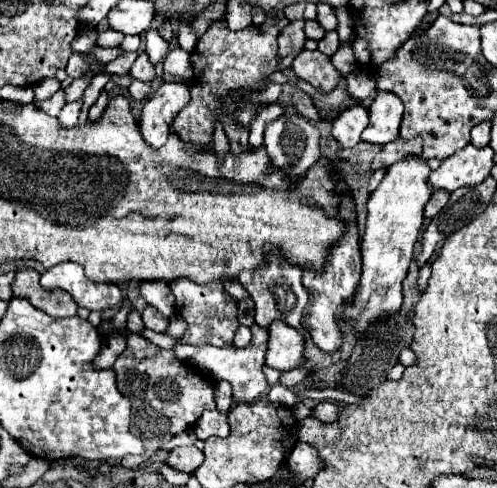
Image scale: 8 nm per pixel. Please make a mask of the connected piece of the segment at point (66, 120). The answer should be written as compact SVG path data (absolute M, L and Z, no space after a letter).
M81 99L79 101L73 101L73 103L67 103L63 109L61 109L61 113L57 115L57 119L59 119L59 125L61 127L73 127L75 123L77 123L77 117L79 117L79 111L81 111Z

